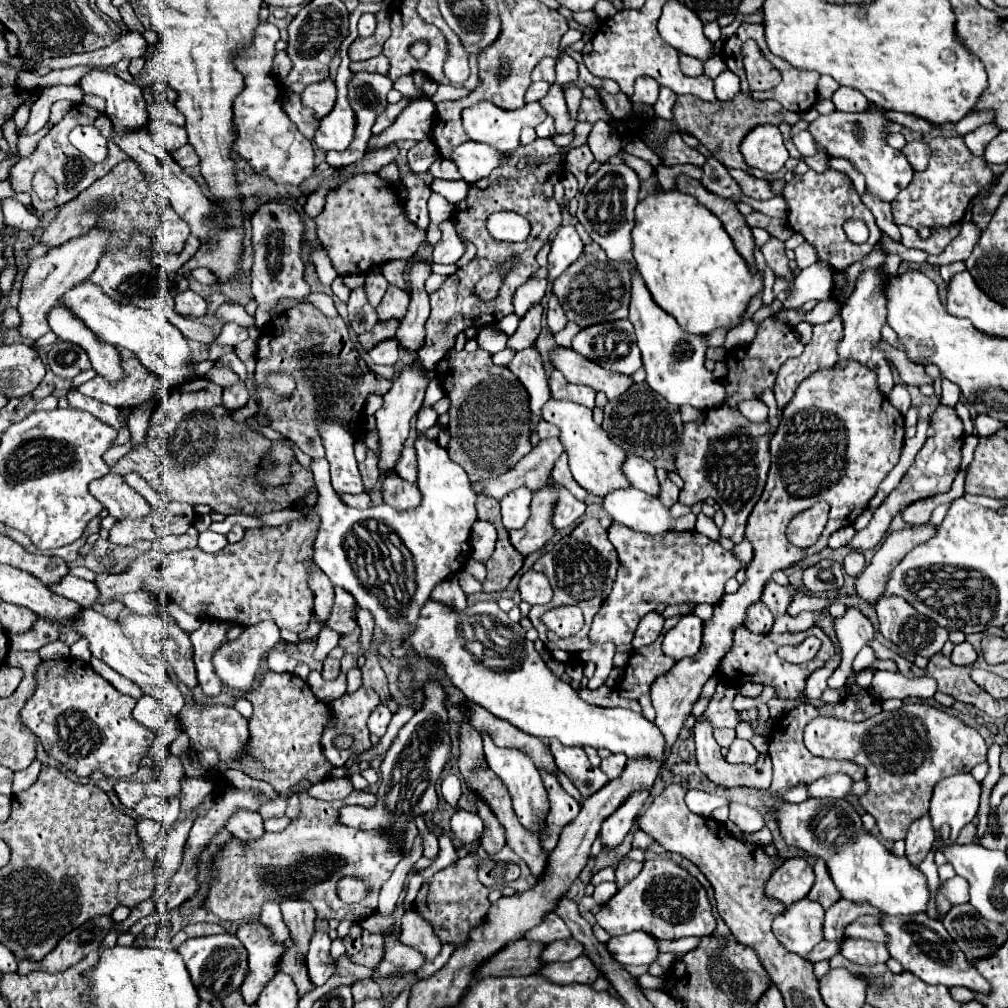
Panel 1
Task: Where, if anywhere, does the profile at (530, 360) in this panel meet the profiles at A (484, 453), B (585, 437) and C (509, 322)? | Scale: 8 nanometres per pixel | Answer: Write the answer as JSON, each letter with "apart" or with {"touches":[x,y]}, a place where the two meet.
{"A":{"touches":[528,404]},"B":{"touches":[542,408]},"C":"apart"}

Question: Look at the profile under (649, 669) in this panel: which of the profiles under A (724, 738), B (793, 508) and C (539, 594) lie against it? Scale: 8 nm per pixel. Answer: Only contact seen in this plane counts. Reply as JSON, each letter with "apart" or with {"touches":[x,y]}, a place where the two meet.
{"A":"apart","B":{"touches":[650,691]},"C":"apart"}

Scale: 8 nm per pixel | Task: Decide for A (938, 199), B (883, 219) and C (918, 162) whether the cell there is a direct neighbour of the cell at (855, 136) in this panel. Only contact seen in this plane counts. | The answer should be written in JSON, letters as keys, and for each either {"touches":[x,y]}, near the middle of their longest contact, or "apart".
{"A":{"touches":[904,187]},"B":{"touches":[878,196]},"C":{"touches":[907,160]}}

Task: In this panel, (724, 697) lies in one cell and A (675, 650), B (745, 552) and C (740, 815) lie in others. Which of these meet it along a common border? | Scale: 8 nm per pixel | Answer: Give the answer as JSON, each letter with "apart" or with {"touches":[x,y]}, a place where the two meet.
{"A":"apart","B":"apart","C":"apart"}

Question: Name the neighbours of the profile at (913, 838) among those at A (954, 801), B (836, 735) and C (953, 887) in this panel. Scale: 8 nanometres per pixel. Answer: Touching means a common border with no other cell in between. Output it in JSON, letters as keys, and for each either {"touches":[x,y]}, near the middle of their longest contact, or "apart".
{"A":{"touches":[931,822]},"B":{"touches":[912,821]},"C":"apart"}

